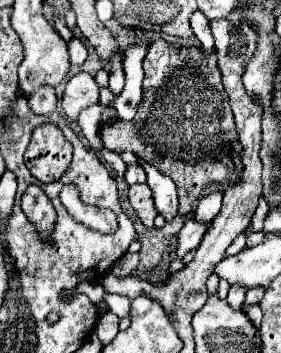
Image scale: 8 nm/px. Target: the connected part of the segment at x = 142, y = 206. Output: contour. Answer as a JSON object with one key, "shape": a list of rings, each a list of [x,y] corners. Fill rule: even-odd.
{"shape":[[[147,183],[131,185],[129,187],[129,203],[135,209],[137,217],[143,221],[147,229],[153,229],[153,219],[157,217],[157,209],[153,203],[153,193]]]}

